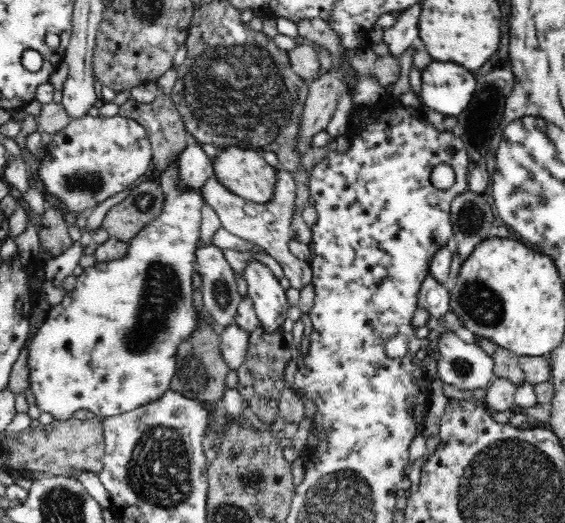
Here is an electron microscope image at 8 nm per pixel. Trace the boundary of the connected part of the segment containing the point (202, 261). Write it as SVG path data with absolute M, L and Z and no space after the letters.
M215 245L198 248L195 270L202 280L205 309L215 319L217 328L232 325L242 298L236 275L222 249Z

